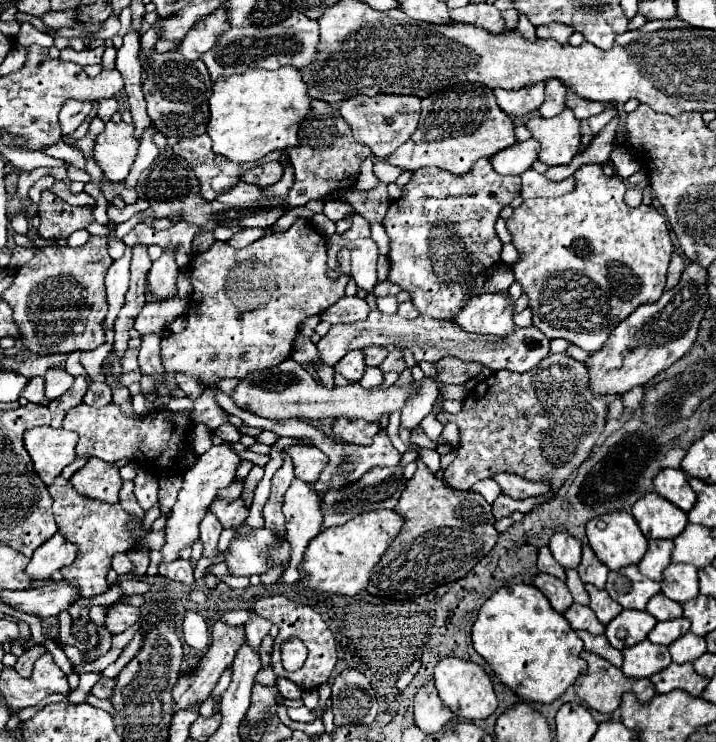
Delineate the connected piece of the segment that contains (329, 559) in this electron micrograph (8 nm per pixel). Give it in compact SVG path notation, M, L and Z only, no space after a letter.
M381 510L381 512L365 512L365 516L357 516L349 520L349 524L327 528L319 536L315 536L303 562L299 564L301 580L297 582L299 588L317 594L331 594L331 596L355 596L367 588L373 568L391 546L393 538L401 532L403 518L395 510Z

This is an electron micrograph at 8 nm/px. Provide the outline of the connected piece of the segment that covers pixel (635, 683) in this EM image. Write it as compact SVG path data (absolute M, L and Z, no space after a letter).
M583 650L581 652L581 658L587 660L589 664L589 674L581 676L577 682L574 683L575 692L577 696L583 700L585 706L601 712L601 714L611 714L615 708L619 708L621 704L621 696L625 692L633 692L637 696L639 702L649 702L653 696L655 696L655 688L651 684L649 678L641 678L641 680L633 680L633 678L627 678L619 668L615 668L613 664L609 664L605 658L593 654L593 652L587 652Z

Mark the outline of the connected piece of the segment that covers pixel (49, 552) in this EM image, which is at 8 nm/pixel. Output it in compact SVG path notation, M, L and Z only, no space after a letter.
M61 534L49 538L41 548L37 548L25 568L25 574L33 582L47 582L57 570L73 564L77 556L77 546L67 542Z

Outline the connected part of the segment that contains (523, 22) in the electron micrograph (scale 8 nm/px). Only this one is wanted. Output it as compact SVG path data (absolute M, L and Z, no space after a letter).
M521 14L521 16L519 16L517 26L515 26L513 30L507 30L507 32L519 32L525 40L529 40L529 42L537 42L537 36L535 36L535 26L527 20L527 16L525 16L525 14Z

